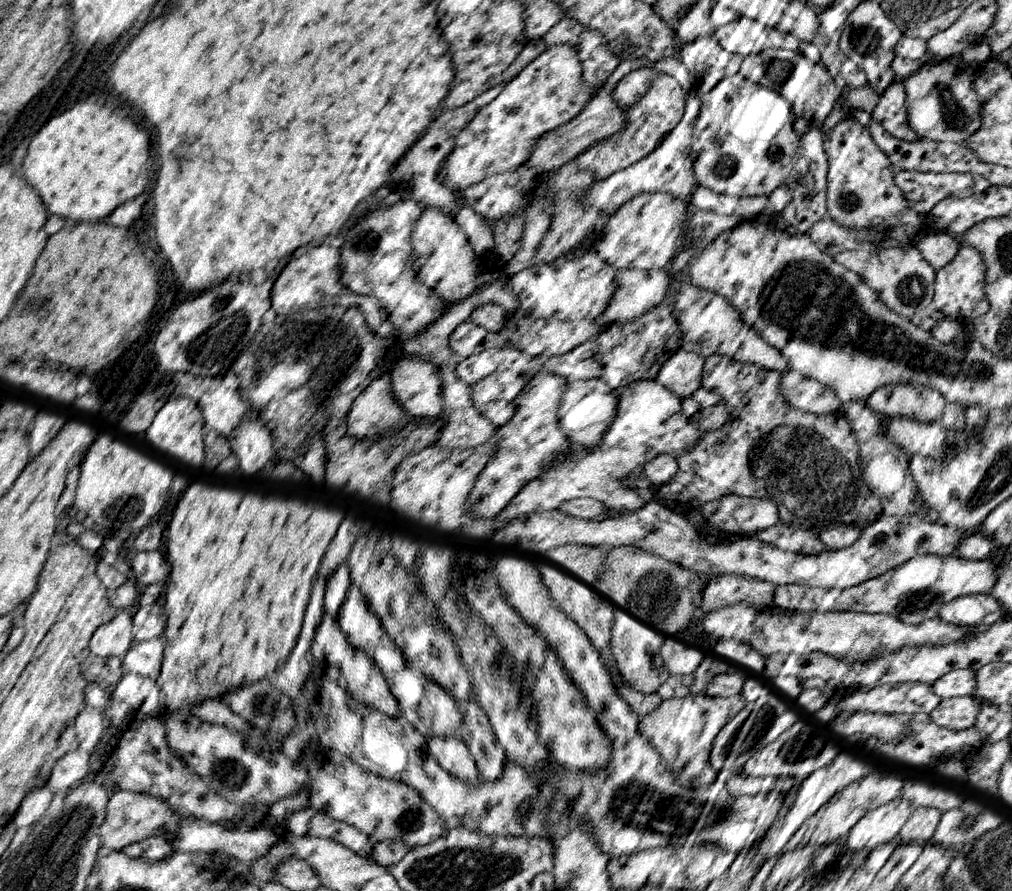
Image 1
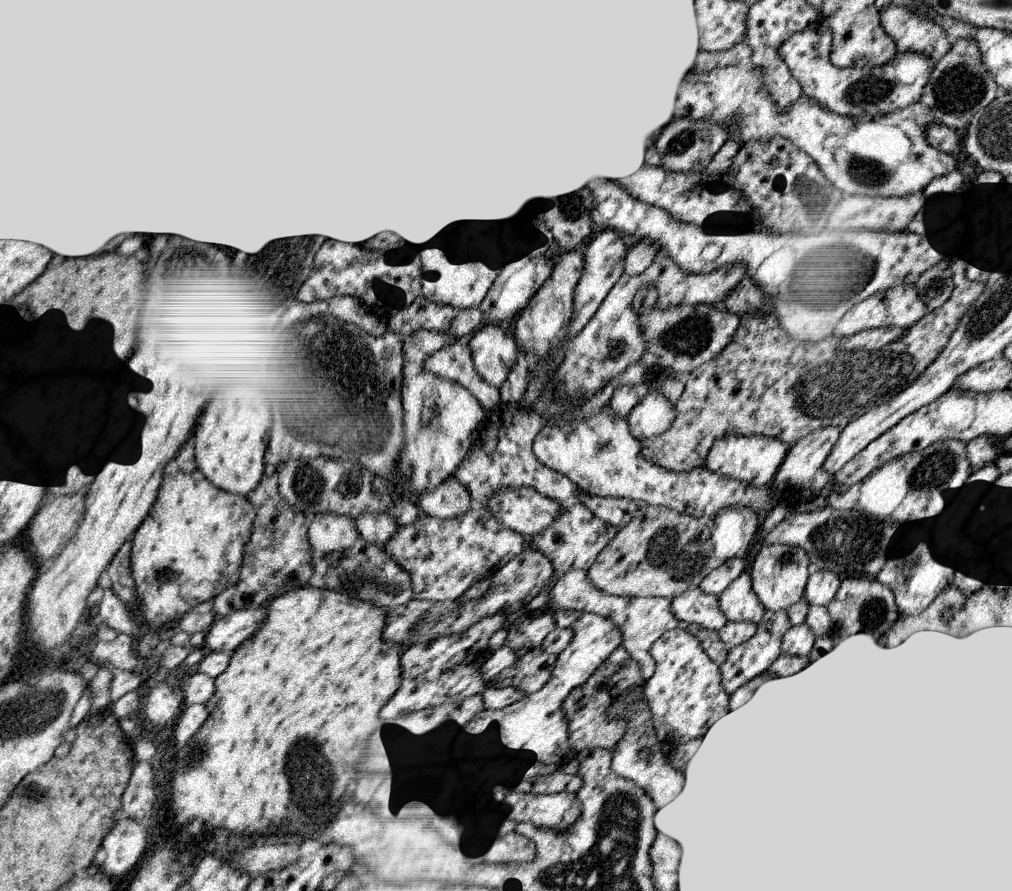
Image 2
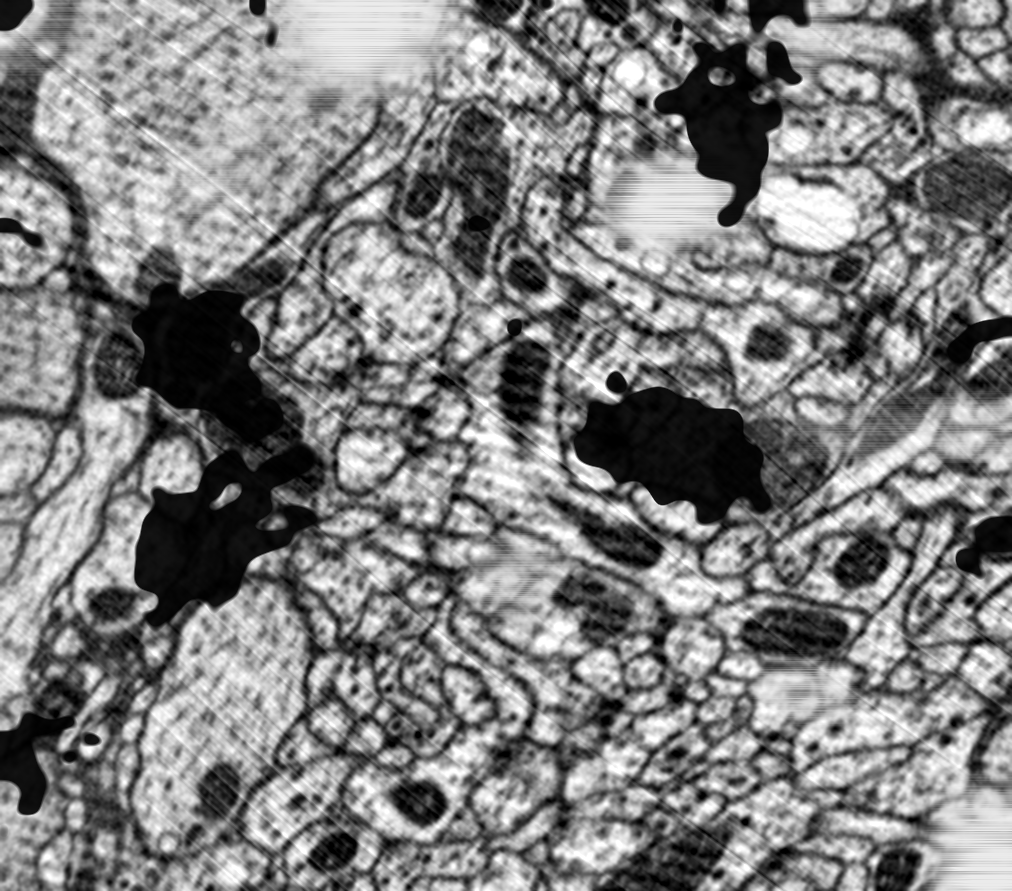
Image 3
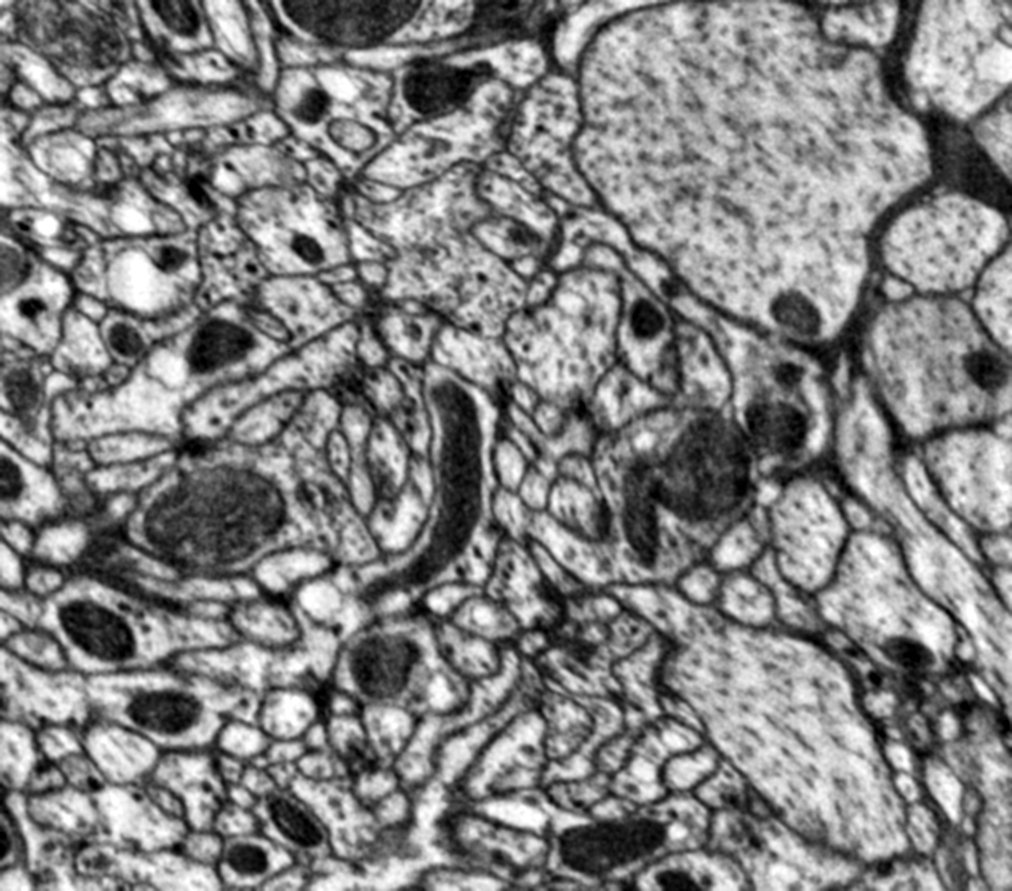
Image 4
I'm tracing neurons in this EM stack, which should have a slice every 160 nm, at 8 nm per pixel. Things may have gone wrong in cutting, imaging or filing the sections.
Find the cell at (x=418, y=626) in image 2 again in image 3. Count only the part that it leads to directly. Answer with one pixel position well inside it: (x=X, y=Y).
(x=427, y=592)

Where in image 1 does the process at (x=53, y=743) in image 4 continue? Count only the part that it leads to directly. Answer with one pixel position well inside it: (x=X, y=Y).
(x=958, y=684)

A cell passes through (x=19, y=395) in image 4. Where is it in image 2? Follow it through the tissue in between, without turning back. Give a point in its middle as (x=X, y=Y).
(x=1005, y=312)

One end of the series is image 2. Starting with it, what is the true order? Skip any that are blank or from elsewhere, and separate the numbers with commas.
2, 3, 4, 1

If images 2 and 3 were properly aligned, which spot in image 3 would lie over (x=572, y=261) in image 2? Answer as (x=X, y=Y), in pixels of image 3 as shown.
(x=529, y=316)

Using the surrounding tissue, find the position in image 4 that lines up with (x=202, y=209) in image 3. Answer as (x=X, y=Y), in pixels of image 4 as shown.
(x=754, y=231)

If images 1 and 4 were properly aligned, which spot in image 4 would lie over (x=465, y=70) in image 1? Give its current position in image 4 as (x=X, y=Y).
(x=553, y=155)

